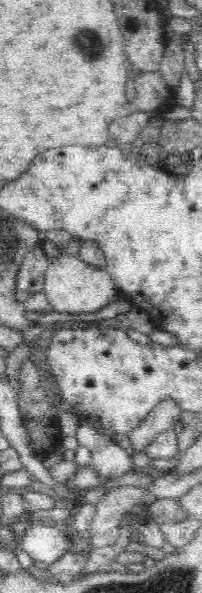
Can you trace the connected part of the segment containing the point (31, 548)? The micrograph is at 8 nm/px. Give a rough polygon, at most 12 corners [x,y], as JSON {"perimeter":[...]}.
{"perimeter":[[30,525],[21,549],[34,561],[55,563],[71,548],[69,534]]}

